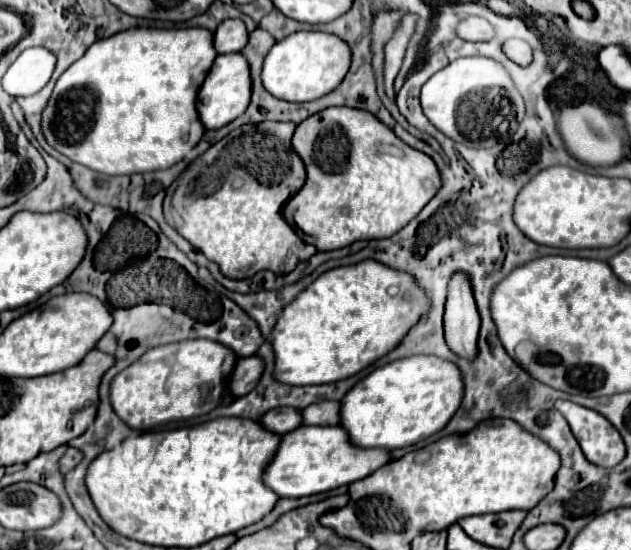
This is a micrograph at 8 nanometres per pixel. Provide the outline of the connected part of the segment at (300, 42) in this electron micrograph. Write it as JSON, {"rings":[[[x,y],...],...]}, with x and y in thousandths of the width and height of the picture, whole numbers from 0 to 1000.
{"rings":[[[474,56],[448,75],[439,75],[417,115],[417,155],[439,180],[483,187],[506,180],[528,165],[550,136],[556,115],[553,82],[521,60],[509,56]]]}

